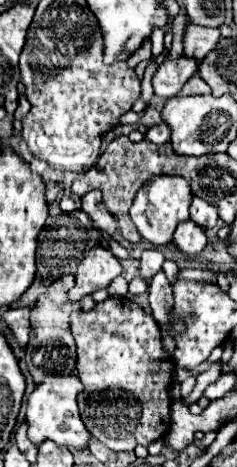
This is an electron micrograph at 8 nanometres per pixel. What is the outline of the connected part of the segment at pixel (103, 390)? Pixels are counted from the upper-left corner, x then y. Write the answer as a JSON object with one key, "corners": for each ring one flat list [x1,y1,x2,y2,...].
{"corners":[[110,297,88,313,72,313,70,325,78,345,76,375,84,385,84,391,78,397,78,407,90,435,114,451,134,451,136,445,148,447,152,441,162,439,170,427,170,387,174,383,176,365,162,347,160,327,154,317,144,313,144,309,134,301]]}

